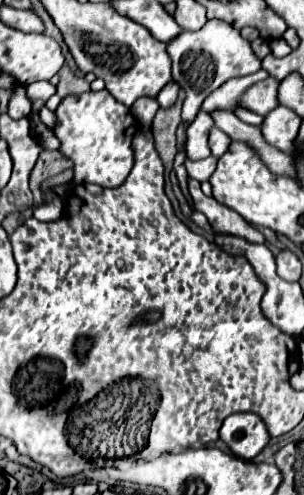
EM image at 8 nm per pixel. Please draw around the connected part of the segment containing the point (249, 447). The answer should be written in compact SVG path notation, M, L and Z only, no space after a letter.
M238 412L224 420L220 428L220 438L236 456L252 460L268 444L270 432L266 430L266 424L258 414Z

